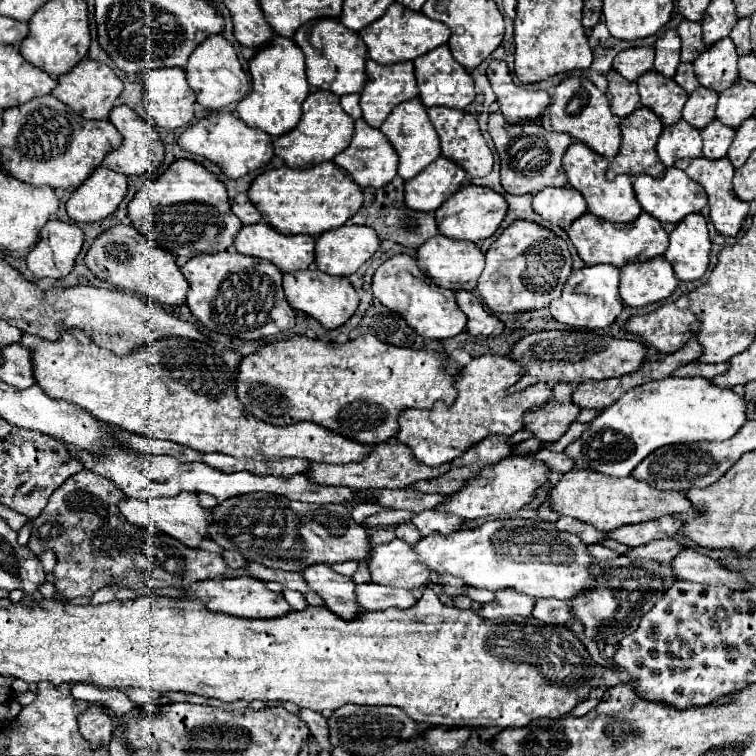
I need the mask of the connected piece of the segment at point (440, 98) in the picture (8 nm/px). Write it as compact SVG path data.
M438 46L436 50L420 56L414 60L414 68L416 68L416 80L418 80L418 88L420 88L420 102L426 108L432 106L446 106L446 108L458 108L464 110L476 96L474 92L474 80L468 74L468 70L464 66L460 66L452 54L450 48Z

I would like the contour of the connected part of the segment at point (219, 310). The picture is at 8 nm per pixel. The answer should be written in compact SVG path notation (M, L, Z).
M226 250L222 254L200 254L190 258L180 270L190 284L186 300L190 312L212 332L254 342L280 332L276 322L270 320L272 308L280 306L288 314L294 314L284 298L282 272L266 260Z

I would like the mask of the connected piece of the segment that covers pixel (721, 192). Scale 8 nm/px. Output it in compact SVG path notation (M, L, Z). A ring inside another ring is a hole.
M682 158L676 162L676 168L684 170L694 182L702 184L706 194L708 194L708 206L710 206L710 220L714 224L714 228L722 234L722 236L736 236L742 228L742 222L748 216L748 204L742 202L734 190L732 190L732 176L734 176L734 166L730 164L728 158L722 160L708 160L708 158Z

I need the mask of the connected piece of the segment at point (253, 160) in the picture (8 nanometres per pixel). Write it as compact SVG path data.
M214 112L206 118L198 120L196 124L192 124L190 128L186 128L180 134L178 144L182 150L208 158L222 170L222 174L226 174L232 180L242 178L258 168L264 168L274 156L272 138L266 132L246 126L238 116L226 114L226 112Z

